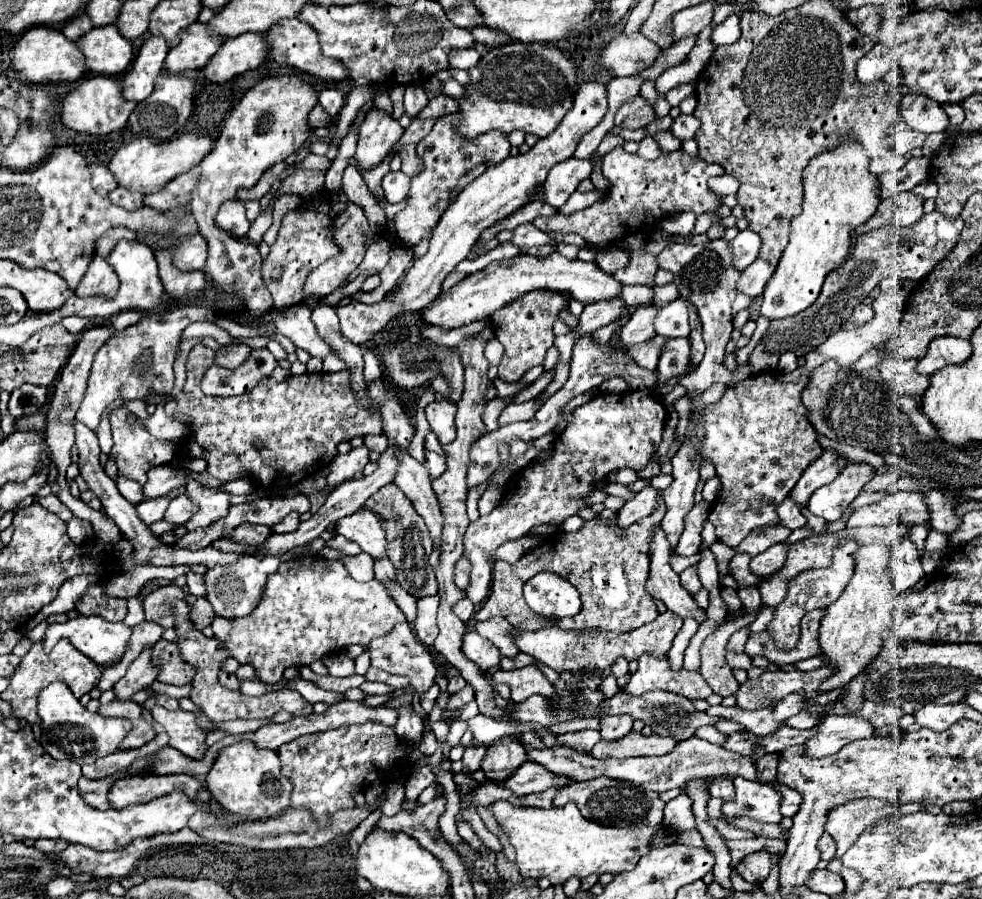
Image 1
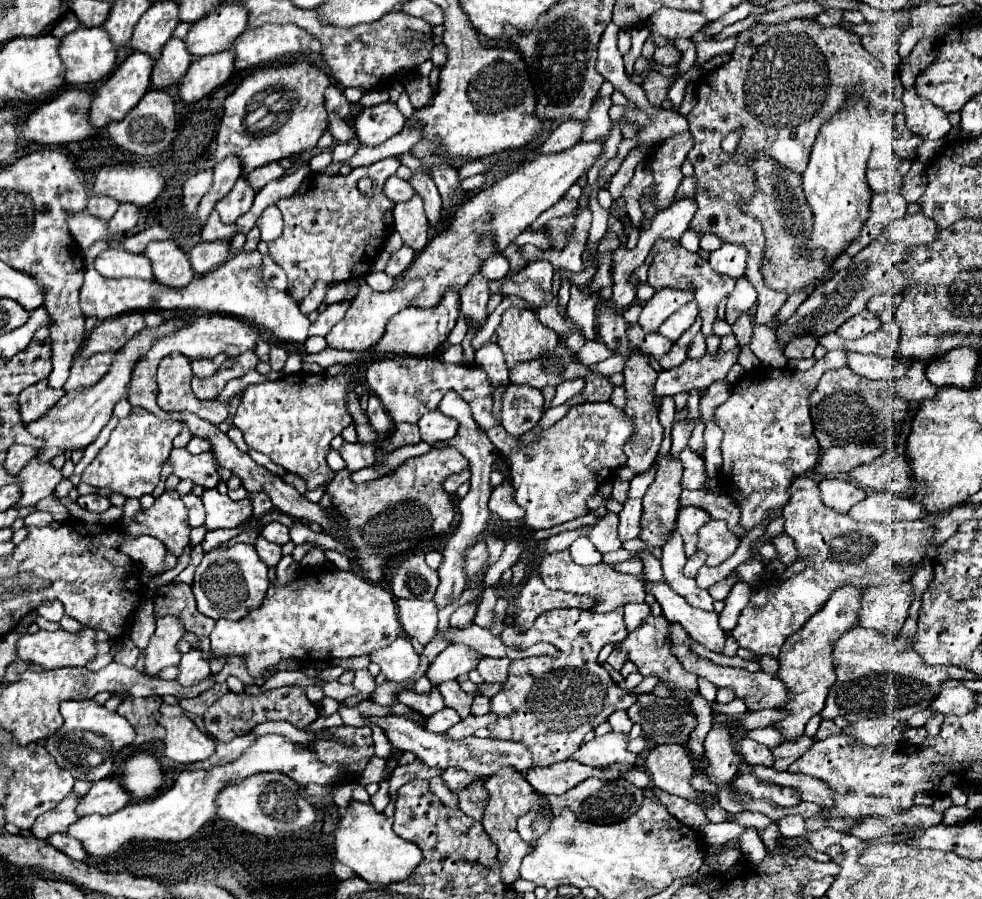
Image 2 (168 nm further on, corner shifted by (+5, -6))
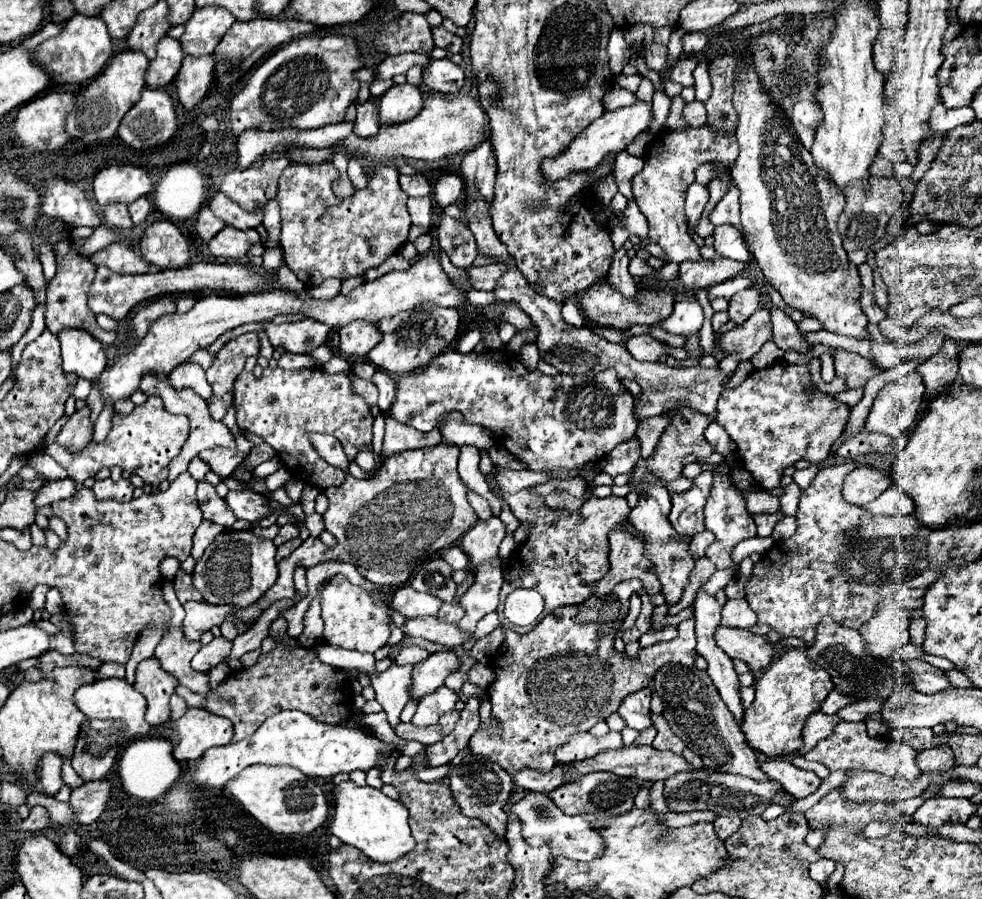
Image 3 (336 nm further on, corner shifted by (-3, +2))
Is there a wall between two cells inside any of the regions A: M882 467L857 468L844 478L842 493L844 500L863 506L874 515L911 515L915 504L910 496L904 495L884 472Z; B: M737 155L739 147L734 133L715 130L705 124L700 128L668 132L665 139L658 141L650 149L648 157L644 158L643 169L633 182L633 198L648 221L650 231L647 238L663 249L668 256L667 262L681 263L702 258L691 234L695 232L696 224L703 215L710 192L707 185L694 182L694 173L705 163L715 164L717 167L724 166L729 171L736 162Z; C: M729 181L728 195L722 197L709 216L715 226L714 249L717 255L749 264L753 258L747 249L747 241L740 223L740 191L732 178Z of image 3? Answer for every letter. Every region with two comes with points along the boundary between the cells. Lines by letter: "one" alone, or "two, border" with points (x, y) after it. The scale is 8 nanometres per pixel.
A: two, border (891, 484), (878, 496), (862, 505)
B: two, border (694, 183), (686, 190), (684, 196), (684, 214), (688, 230), (691, 233)
C: two, border (715, 227), (724, 222), (732, 224), (742, 235), (745, 243)

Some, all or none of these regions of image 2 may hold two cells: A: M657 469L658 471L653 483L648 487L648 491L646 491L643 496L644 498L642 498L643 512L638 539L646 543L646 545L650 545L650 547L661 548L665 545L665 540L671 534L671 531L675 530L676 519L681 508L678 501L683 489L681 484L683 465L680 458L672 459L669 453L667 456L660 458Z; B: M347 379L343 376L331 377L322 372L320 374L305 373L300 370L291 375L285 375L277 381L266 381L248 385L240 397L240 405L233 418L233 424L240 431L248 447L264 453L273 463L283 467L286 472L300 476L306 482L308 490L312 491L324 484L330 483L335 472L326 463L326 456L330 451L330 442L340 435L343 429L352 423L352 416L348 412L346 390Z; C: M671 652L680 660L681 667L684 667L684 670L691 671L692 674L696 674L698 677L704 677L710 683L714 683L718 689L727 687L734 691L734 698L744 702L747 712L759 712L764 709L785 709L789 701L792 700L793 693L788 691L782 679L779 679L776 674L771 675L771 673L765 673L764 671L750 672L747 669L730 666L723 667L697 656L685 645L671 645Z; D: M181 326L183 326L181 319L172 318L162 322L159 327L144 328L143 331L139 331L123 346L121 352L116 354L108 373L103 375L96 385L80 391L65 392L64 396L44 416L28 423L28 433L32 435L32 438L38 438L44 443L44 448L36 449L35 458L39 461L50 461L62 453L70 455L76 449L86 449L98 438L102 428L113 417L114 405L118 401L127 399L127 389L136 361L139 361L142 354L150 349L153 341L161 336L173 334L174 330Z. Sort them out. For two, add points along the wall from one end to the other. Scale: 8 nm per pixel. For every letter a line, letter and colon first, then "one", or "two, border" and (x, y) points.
A: one
B: one
C: one
D: one

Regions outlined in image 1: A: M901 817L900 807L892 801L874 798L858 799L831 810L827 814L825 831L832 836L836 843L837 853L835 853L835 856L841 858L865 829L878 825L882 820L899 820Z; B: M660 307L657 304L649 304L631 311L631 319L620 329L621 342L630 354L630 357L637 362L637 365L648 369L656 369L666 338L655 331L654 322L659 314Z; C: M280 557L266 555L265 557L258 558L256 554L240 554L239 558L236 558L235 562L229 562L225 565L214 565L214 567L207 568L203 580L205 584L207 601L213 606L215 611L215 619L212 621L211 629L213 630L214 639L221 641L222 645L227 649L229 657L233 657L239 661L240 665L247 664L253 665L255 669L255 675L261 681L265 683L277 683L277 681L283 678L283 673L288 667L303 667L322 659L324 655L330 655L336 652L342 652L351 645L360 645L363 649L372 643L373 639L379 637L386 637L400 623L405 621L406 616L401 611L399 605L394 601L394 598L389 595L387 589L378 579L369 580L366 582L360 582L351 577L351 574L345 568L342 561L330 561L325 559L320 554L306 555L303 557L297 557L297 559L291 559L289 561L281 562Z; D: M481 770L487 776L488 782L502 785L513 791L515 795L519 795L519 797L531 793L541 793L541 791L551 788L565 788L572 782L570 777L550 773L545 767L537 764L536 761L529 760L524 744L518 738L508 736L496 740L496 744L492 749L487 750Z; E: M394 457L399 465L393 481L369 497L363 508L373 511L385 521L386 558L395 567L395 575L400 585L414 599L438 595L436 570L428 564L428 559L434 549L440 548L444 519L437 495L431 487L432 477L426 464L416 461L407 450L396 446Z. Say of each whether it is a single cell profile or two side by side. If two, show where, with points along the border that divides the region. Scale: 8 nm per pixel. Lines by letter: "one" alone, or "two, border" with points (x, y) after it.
A: one
B: two, border (658, 334), (648, 340), (625, 347)
C: two, border (281, 562), (267, 579), (264, 591), (251, 612), (244, 616), (228, 618), (216, 616)
D: two, border (528, 760), (514, 772), (502, 784)
E: two, border (392, 481), (408, 498), (414, 510), (422, 518), (435, 548)

